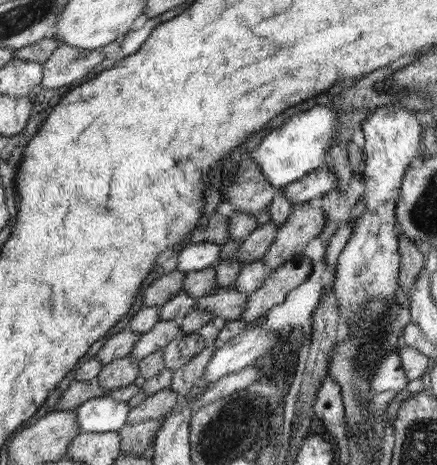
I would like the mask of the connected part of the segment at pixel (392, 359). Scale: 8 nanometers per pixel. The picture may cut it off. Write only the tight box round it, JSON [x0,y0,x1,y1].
[368,350,409,395]

